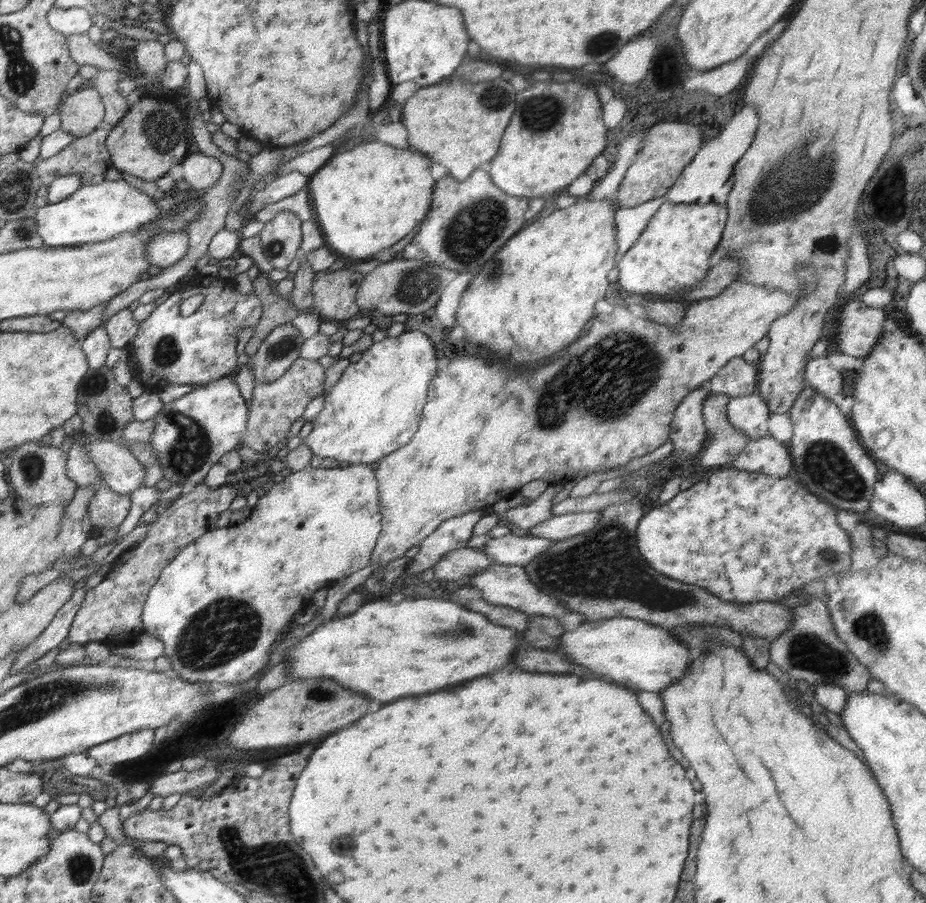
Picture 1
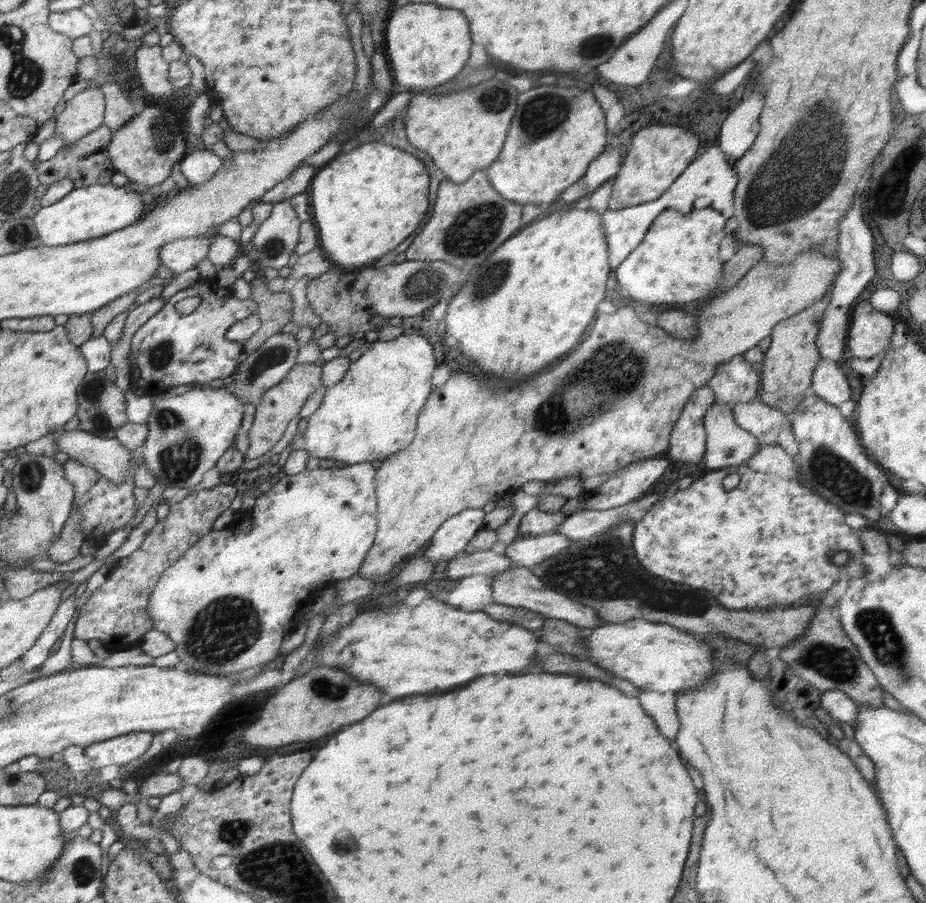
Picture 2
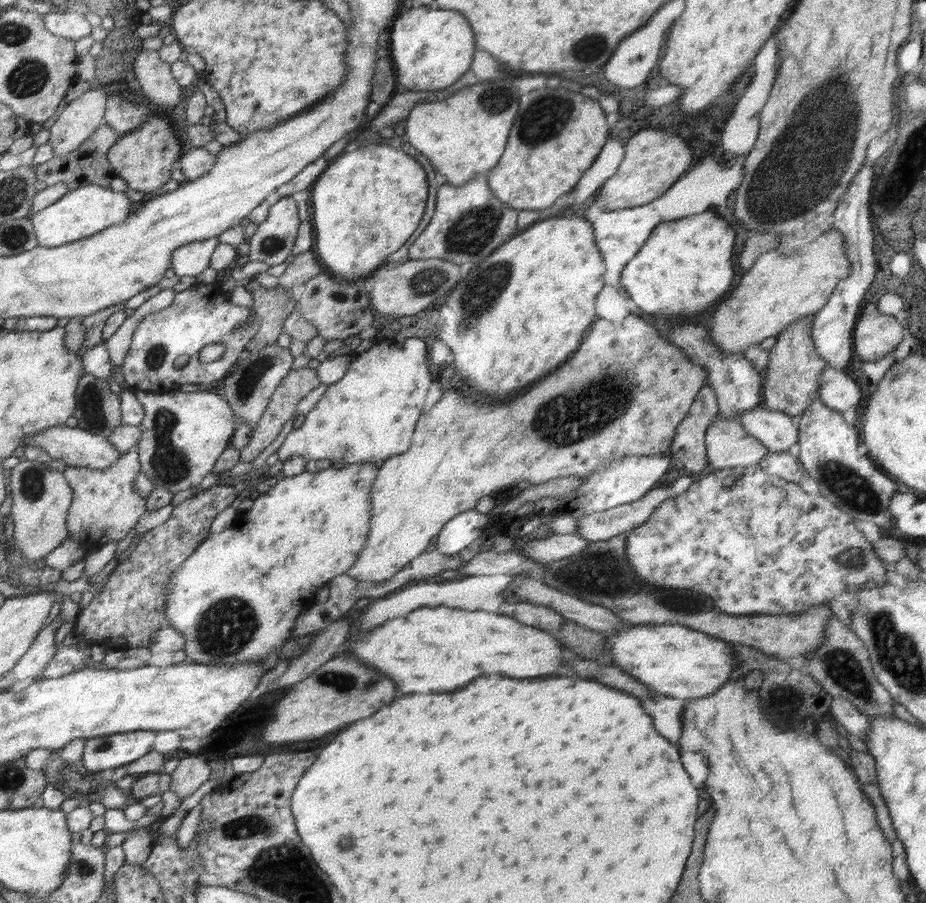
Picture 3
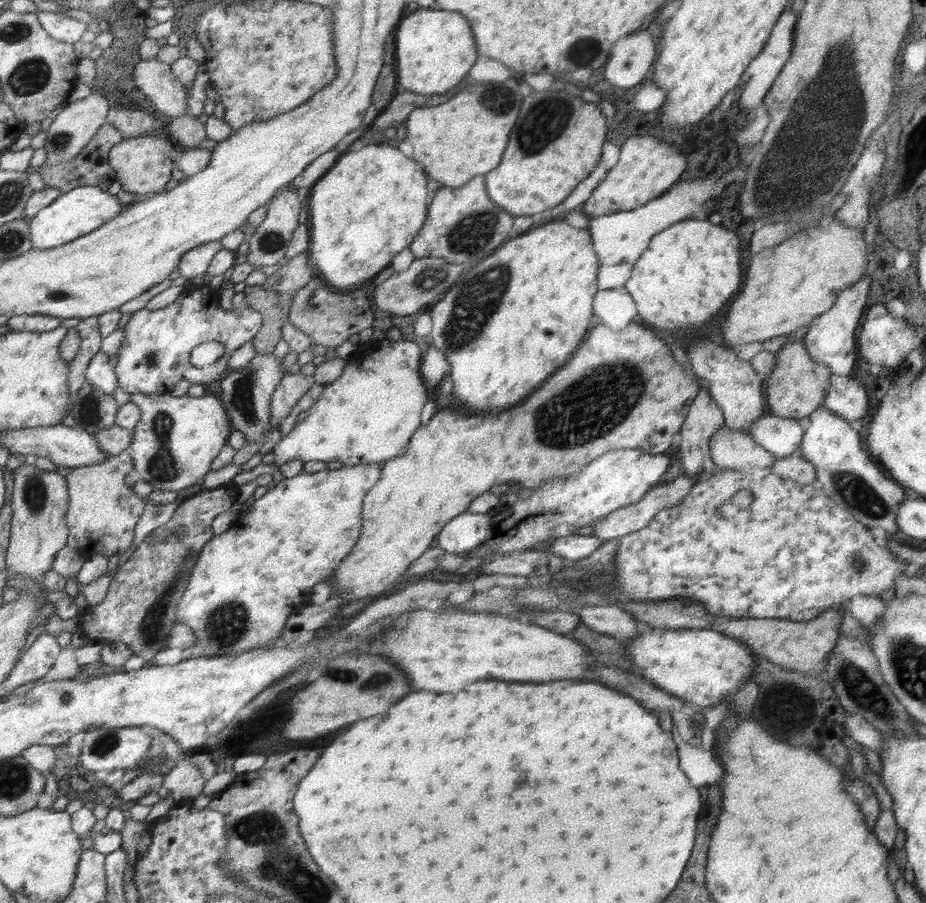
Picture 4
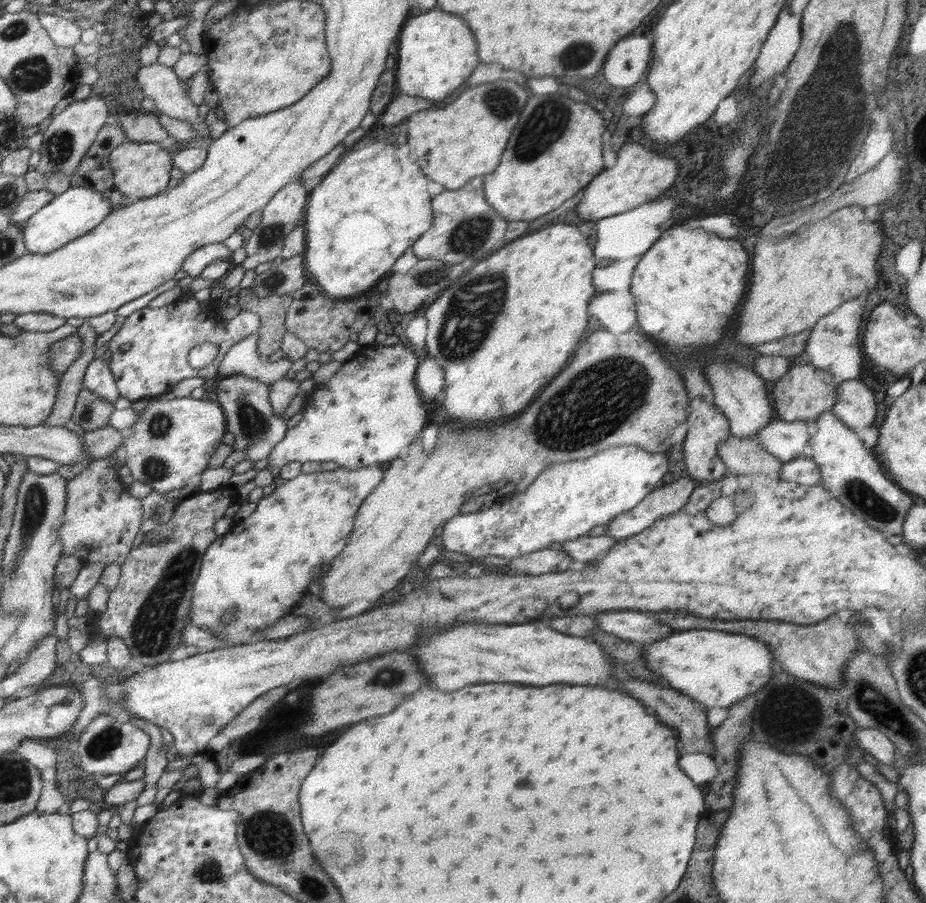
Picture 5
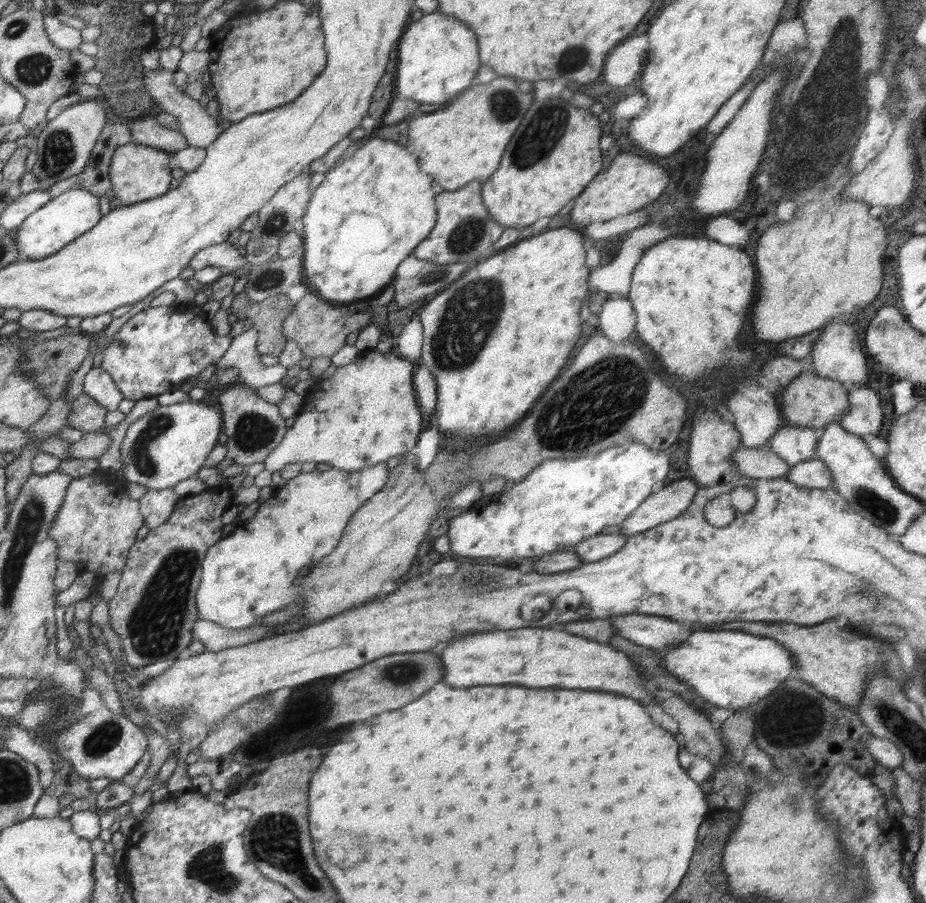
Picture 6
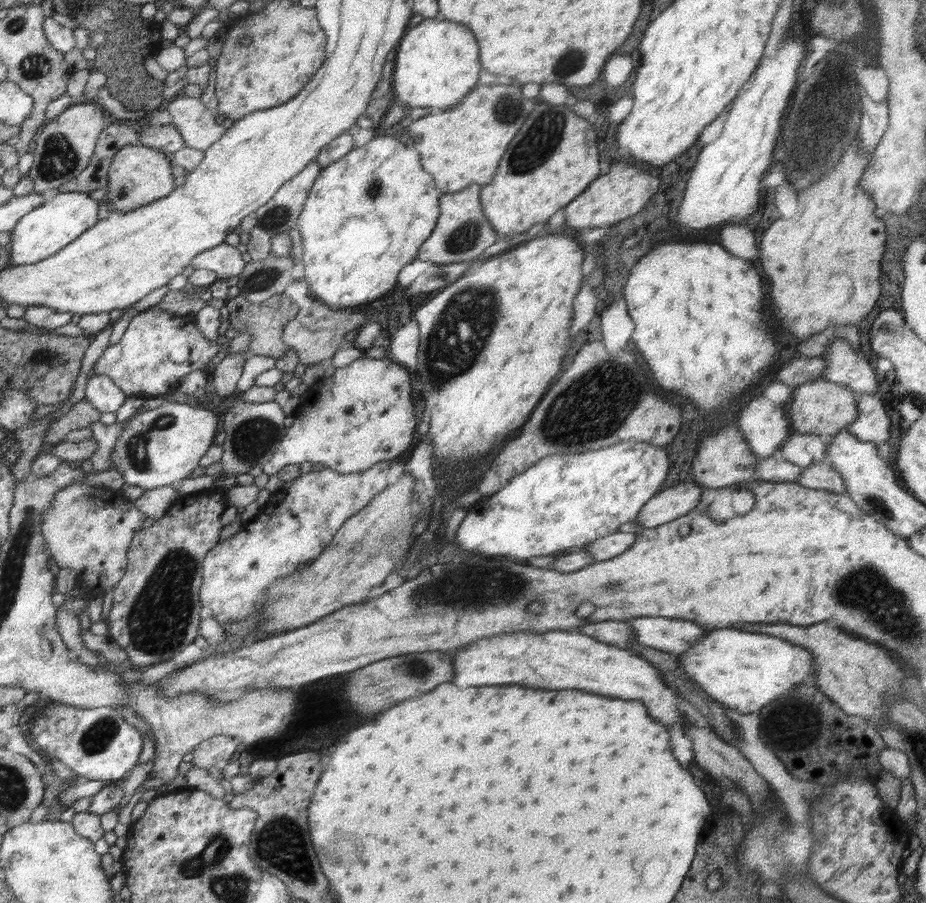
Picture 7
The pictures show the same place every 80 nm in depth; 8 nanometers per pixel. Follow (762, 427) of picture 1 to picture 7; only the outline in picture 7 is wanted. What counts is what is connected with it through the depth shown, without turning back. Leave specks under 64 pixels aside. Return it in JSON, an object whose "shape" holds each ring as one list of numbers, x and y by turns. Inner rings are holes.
{"shape":[[793,431,781,444,779,458,800,468,808,468,812,464,826,461,825,450,830,441,830,435,802,434]]}

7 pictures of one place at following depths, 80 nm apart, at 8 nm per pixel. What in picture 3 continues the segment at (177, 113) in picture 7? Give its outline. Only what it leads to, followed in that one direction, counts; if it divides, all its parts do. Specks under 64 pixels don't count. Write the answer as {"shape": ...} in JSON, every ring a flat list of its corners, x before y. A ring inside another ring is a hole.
{"shape":[[156,50,138,54,134,70,146,101,161,106,176,106,180,102,182,87,171,73,171,65,160,59]]}

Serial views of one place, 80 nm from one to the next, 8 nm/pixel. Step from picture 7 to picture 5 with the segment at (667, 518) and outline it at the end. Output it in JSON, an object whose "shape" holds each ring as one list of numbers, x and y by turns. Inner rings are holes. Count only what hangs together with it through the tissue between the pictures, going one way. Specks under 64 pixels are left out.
{"shape":[[680,478,676,482,662,486,646,498,634,509,610,522,606,527,605,534,612,538,625,539,638,534,646,528,654,525,654,522,666,514,674,514,682,508,692,491,699,483,691,478]]}

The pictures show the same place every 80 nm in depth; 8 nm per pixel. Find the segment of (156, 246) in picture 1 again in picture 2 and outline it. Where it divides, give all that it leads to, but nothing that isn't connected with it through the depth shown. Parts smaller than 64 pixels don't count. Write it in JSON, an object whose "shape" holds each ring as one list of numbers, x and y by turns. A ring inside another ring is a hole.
{"shape":[[208,235,205,238,186,237,172,241,160,252,163,265,178,275,186,270,198,268,199,264,208,258,212,239,213,235]]}

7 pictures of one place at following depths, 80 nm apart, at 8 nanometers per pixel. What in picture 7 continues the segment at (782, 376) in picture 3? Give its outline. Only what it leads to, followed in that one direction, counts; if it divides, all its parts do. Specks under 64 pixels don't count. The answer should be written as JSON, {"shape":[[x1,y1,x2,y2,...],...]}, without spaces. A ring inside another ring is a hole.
{"shape":[[814,379,799,384,793,392,787,406,792,429,802,434,825,434,832,436,847,426,857,417,858,393,847,386,836,384,826,379]]}

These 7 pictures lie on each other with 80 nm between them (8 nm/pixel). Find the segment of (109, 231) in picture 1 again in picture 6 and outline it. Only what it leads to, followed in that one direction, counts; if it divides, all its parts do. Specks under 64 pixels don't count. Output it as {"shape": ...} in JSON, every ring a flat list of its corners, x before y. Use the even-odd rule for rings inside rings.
{"shape":[[70,189,51,198,42,208,36,210,14,230,16,246,19,250,17,260,43,260,51,254,58,253,66,245,70,245,75,238,94,229,100,220,100,206,98,198,92,196,91,191,84,189]]}

